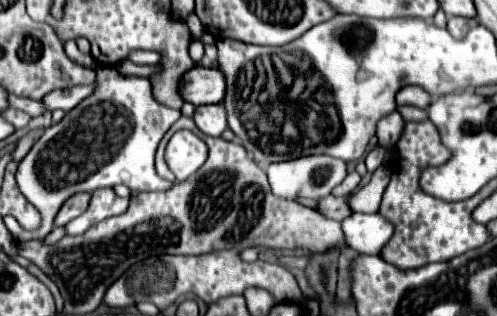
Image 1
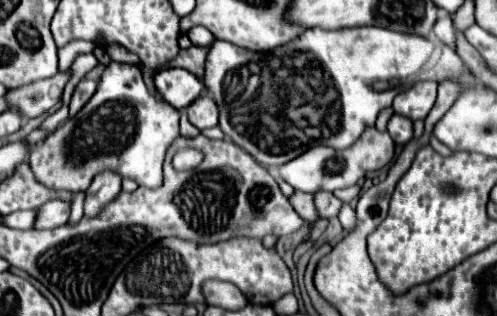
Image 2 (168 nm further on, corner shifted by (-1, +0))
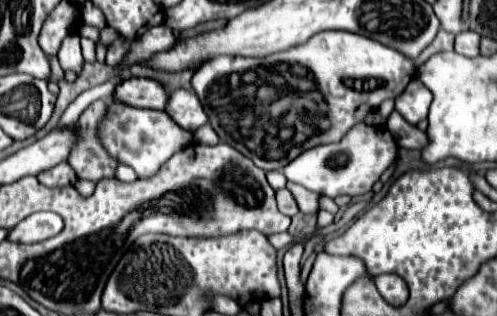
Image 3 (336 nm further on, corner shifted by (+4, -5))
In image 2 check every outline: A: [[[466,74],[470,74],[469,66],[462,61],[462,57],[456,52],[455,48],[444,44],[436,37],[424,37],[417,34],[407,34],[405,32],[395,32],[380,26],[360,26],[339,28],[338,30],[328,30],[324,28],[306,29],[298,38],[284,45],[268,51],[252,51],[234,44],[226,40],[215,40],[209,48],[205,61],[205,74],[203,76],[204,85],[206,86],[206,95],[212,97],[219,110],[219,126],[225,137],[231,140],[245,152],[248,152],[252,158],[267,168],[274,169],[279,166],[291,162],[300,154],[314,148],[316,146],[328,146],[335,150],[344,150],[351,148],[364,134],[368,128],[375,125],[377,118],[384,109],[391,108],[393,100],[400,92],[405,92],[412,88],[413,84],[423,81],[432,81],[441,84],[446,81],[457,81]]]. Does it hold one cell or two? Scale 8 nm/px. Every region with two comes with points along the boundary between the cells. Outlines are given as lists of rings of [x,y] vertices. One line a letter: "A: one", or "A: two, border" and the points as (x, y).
A: one

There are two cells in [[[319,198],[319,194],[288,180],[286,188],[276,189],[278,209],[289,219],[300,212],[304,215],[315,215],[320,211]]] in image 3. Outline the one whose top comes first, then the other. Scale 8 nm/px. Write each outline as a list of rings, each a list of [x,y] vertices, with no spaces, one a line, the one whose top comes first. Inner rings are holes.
[[[288,180],[286,189],[293,194],[299,212],[304,215],[315,215],[318,211],[320,211],[318,203],[320,198],[319,194],[311,192],[308,189],[303,188],[302,185],[292,183],[292,181]]]
[[[286,188],[276,189],[276,203],[279,211],[287,215],[289,219],[300,213],[293,194]]]

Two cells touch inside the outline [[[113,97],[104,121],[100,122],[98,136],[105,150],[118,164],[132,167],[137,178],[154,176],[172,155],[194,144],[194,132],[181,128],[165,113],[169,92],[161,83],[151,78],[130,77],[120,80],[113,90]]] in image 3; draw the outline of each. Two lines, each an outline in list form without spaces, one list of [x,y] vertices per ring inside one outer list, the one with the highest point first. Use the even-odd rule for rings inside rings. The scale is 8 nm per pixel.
[[[130,77],[120,80],[113,90],[113,97],[134,108],[164,110],[169,92],[154,79]]]
[[[116,100],[108,104],[108,112],[104,121],[100,122],[98,136],[105,150],[118,164],[132,167],[140,179],[154,176],[172,155],[194,144],[194,132],[181,128],[165,110],[134,108]]]

